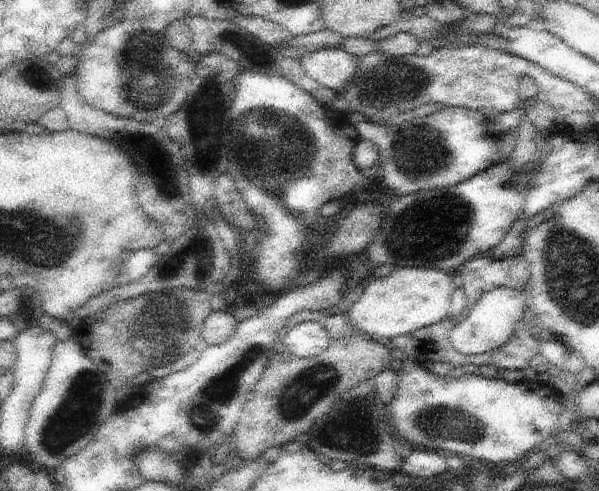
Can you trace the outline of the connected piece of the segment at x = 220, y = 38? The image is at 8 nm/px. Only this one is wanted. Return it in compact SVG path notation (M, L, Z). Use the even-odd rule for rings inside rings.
M188 15L183 20L192 32L195 41L194 50L198 54L206 56L208 52L220 52L220 54L225 54L228 58L235 60L242 69L254 71L254 74L281 74L290 82L294 82L298 88L308 92L312 98L316 98L319 103L322 103L322 106L332 108L333 100L338 92L320 86L317 80L312 80L306 71L302 70L301 59L285 57L274 46L267 45L260 38L252 36L246 29L229 20L210 20L210 18Z

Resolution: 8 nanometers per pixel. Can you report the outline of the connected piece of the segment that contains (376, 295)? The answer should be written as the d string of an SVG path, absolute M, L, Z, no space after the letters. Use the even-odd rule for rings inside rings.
M398 267L388 276L367 281L361 296L353 303L346 315L358 333L383 342L390 341L396 336L413 333L418 328L432 326L448 317L452 313L450 300L458 284L456 274L442 269Z

